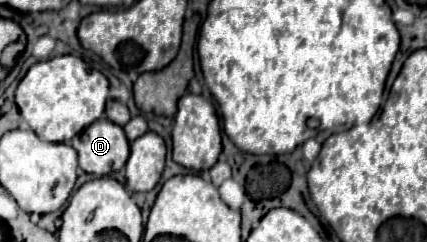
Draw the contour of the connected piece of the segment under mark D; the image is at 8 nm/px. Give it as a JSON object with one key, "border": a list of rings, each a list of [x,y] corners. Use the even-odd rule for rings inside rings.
{"border":[[[105,118],[93,122],[71,144],[79,154],[81,170],[95,176],[119,172],[131,154],[123,128]]]}

